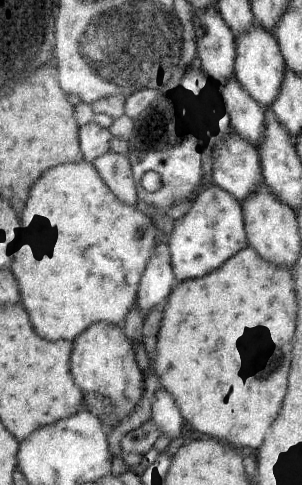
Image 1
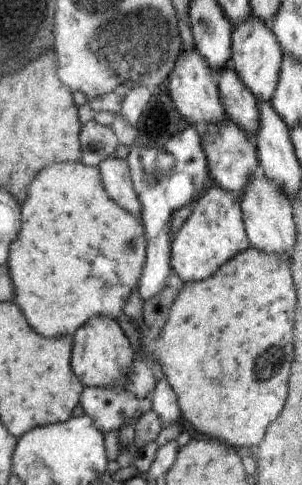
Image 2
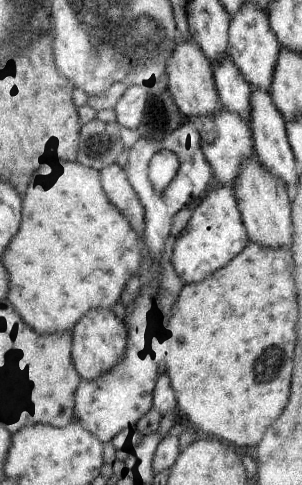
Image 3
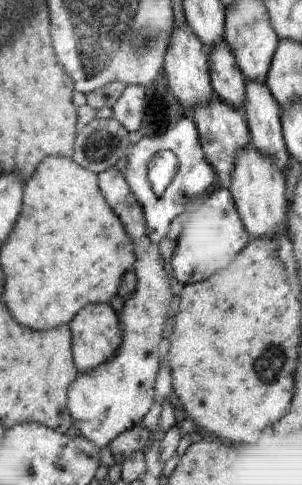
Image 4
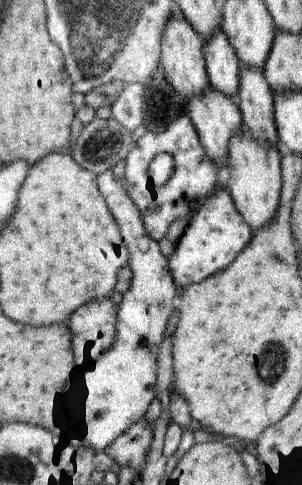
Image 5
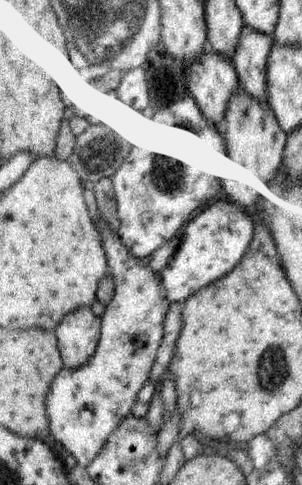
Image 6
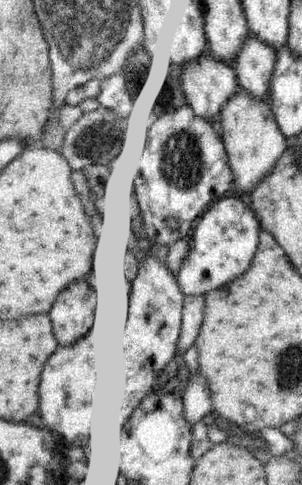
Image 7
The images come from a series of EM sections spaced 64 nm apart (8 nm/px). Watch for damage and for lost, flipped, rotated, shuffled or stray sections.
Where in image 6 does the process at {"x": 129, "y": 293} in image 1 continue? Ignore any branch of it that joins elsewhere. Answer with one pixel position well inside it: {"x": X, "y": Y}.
{"x": 44, "y": 250}

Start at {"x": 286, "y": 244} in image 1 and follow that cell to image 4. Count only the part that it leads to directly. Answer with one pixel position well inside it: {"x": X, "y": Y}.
{"x": 258, "y": 184}

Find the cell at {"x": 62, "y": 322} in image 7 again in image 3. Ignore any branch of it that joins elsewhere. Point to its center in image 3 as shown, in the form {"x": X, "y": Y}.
{"x": 101, "y": 342}

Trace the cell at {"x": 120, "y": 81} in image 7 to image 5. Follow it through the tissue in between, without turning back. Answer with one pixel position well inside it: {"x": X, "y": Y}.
{"x": 127, "y": 110}

